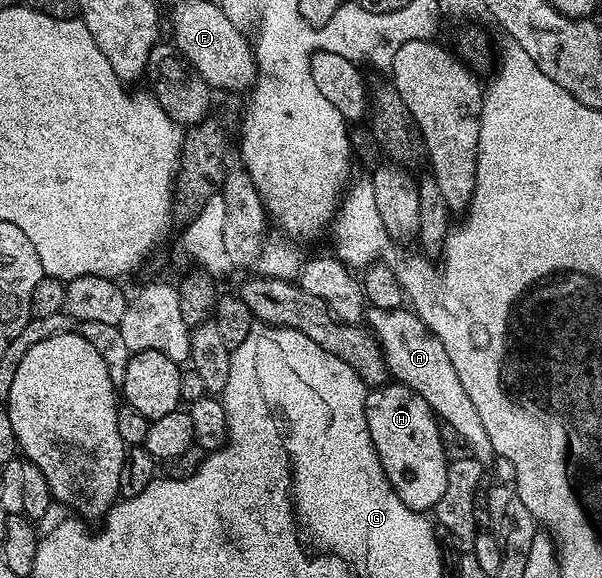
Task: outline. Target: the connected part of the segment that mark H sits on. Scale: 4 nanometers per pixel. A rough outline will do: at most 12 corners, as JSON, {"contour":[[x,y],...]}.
{"contour":[[367,393],[377,458],[401,502],[430,513],[449,455],[425,398]]}

